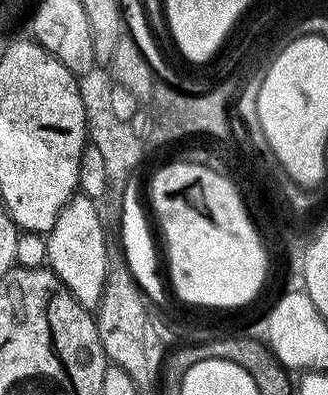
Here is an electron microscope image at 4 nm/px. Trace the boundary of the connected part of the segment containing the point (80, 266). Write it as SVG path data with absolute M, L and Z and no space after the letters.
M76 193L67 201L65 208L61 208L53 228L46 235L49 269L61 279L65 288L69 288L76 300L88 308L98 307L103 295L109 265L107 234L96 199Z

